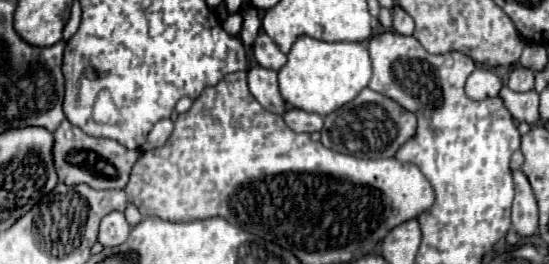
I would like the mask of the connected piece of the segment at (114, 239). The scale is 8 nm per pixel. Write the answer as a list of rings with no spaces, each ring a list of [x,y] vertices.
[[[112,212],[108,216],[102,218],[100,222],[100,232],[98,232],[98,242],[104,248],[112,248],[112,246],[120,246],[122,242],[126,242],[130,234],[130,224],[126,222],[122,212]]]

